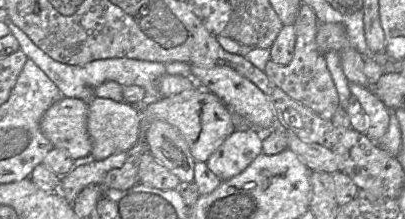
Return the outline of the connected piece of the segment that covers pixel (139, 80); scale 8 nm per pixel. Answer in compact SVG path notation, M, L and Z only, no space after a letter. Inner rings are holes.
M109 58L89 62L86 68L81 68L77 65L77 68L90 71L89 75L79 74L78 81L80 84L86 84L87 87L91 87L92 91L96 89L96 84L100 86L105 82L114 81L121 86L137 85L142 87L145 90L145 97L143 98L144 105L154 103L162 99L157 89L157 80L167 74L165 64L163 63L131 58Z

